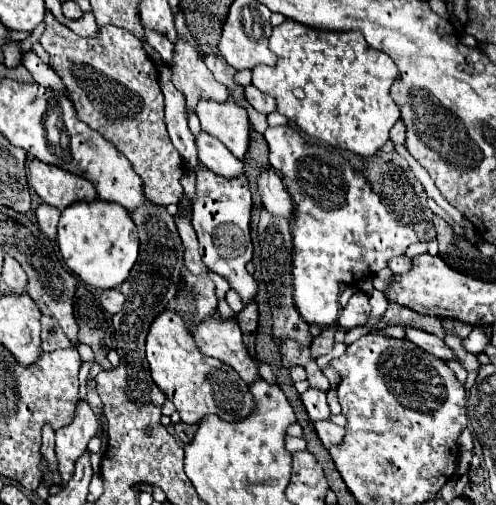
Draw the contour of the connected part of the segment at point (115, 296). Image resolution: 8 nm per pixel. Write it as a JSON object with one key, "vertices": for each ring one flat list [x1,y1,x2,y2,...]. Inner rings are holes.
{"vertices":[[106,289,100,295,100,304,110,315,116,315,124,305,124,295,118,289]]}

